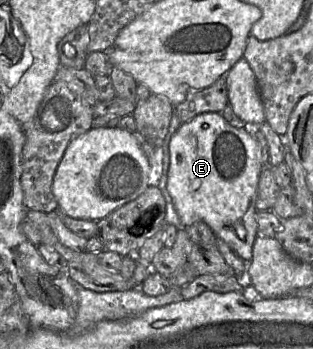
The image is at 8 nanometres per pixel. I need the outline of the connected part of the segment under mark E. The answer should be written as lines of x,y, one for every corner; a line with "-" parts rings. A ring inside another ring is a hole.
207,112
195,116
190,121
182,123
169,141
170,163
168,168
167,190
172,198
176,212
180,218
183,227
190,226
198,221
205,222
214,232
216,237
225,241
246,263
252,259
253,245
258,236
255,206
257,198
257,188
260,173
263,169
260,158
260,148
252,135
244,128
235,128
231,126
218,112

